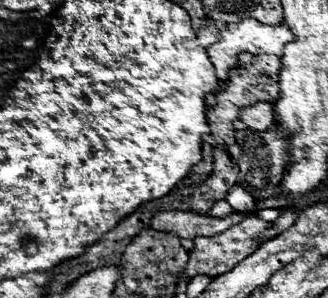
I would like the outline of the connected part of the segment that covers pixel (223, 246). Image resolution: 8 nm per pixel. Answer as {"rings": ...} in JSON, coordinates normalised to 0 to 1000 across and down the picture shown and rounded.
{"rings":[[[780,721],[750,728],[738,748],[701,762],[695,775],[652,789],[652,795],[598,795],[591,842],[579,849],[579,876],[567,909],[549,923],[640,923],[665,930],[701,909],[720,883],[732,883],[738,856],[762,856],[762,775],[805,775],[823,748],[799,742]]]}

